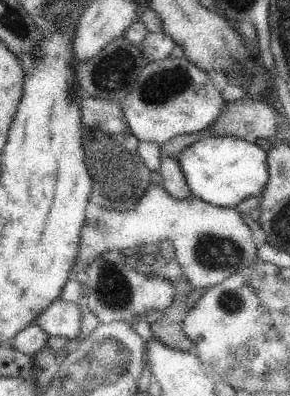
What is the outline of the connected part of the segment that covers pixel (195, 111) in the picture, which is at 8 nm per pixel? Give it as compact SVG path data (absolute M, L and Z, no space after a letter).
M166 57L156 62L150 62L140 72L134 86L120 101L127 127L138 141L155 141L157 145L165 145L174 137L194 134L209 127L221 113L223 106L227 105L220 92L220 81L212 78L204 71L197 69L188 59Z

